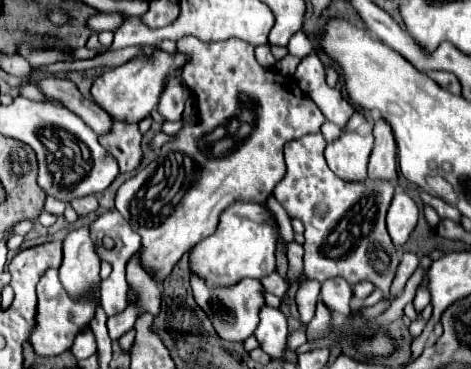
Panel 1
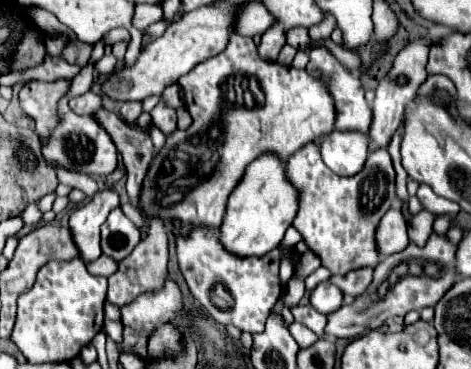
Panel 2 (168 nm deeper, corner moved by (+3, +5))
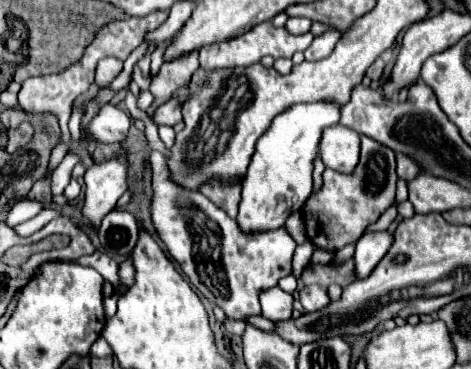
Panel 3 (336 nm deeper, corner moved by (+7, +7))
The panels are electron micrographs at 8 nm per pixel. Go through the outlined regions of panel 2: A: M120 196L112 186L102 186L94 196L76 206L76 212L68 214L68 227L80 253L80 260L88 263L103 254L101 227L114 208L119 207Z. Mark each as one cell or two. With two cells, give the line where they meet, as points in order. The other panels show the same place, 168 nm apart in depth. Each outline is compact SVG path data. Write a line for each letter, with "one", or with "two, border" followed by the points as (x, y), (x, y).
A: one

